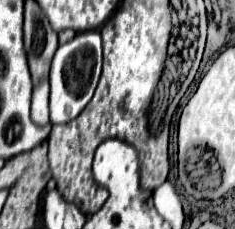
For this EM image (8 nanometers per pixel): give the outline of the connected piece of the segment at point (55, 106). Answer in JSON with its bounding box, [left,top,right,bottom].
[51,31,103,123]

